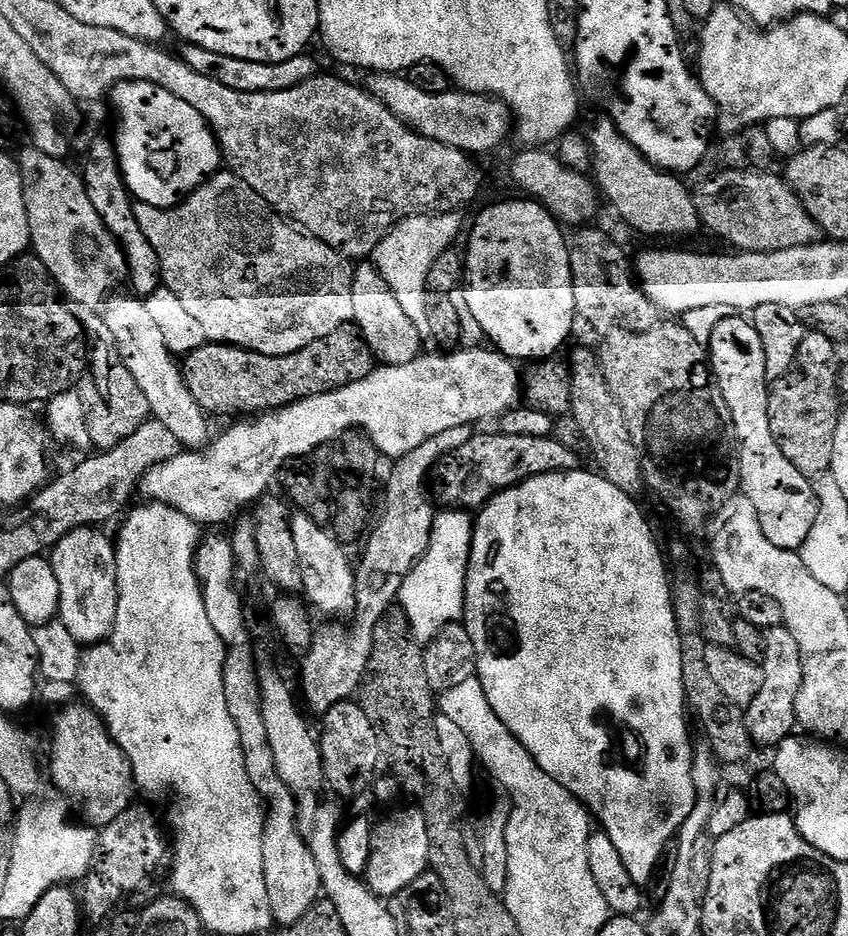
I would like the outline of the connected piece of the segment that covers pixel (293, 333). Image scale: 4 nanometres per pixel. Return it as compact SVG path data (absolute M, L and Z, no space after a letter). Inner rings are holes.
M231 170L217 171L215 176L208 179L205 184L201 184L191 195L184 197L175 208L158 208L151 215L150 223L156 231L155 243L162 249L167 275L168 272L172 275L170 287L180 296L186 308L202 322L209 341L218 344L233 344L267 356L285 356L294 354L298 350L326 338L326 334L334 334L334 330L338 330L342 325L355 321L353 265L340 253L333 250L329 244L324 244L316 236L309 236L307 232L285 219L247 178L238 176Z

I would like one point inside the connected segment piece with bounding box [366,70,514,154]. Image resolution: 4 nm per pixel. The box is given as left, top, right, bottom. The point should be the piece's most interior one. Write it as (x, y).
(471, 122)

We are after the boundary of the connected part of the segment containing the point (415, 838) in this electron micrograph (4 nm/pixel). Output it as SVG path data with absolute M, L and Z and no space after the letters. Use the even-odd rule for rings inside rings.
M419 808L400 810L376 824L372 833L372 852L364 878L373 893L389 900L427 871L431 861L432 839L428 820Z

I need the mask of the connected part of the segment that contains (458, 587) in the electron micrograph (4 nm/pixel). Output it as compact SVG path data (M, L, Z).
M437 511L430 546L424 557L412 567L412 573L402 582L398 597L399 607L404 607L403 613L417 641L435 640L446 625L457 623L465 615L473 531L474 516L471 511Z

